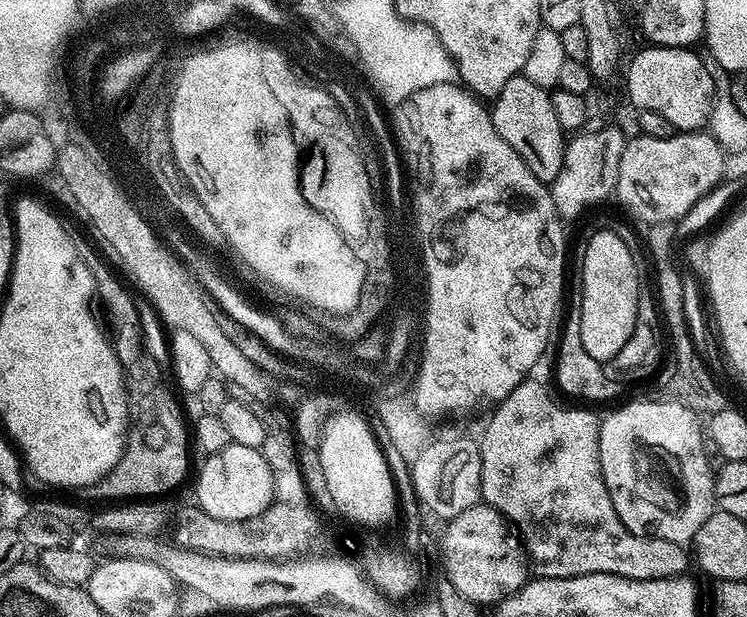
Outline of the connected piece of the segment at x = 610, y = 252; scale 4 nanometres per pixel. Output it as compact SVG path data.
M596 230L584 248L584 261L580 264L580 337L582 346L586 346L586 354L590 358L608 361L626 344L626 340L634 334L636 315L638 314L639 288L642 273L635 266L631 250L611 231Z

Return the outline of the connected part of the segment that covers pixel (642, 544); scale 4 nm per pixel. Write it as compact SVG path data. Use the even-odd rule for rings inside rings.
M529 378L521 382L505 400L500 401L491 409L492 417L484 428L484 437L479 437L478 443L482 454L482 486L480 494L483 503L489 504L491 508L497 508L505 520L512 525L518 533L524 551L530 561L530 568L537 577L546 578L574 578L584 574L610 574L622 578L634 578L635 580L671 580L673 576L685 575L689 570L690 556L686 553L685 545L666 542L666 538L657 536L635 536L626 526L622 526L622 518L618 518L618 510L614 510L614 502L610 502L610 490L606 490L606 482L602 478L602 466L600 465L600 421L599 415L595 416L588 406L572 406L567 408L559 404L554 397L548 393L544 384L539 384L535 378Z

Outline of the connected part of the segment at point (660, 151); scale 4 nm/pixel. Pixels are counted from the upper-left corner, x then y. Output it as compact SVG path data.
M708 130L699 132L677 131L666 138L650 138L643 134L629 139L622 150L622 162L618 162L618 182L615 199L620 199L634 215L645 220L645 225L660 222L677 222L700 198L725 179L724 158L726 152Z

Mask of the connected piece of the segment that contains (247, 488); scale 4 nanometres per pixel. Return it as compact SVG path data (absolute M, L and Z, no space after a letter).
M230 443L226 450L207 457L203 463L196 480L196 496L206 514L223 520L245 520L262 514L274 503L276 482L261 449Z

